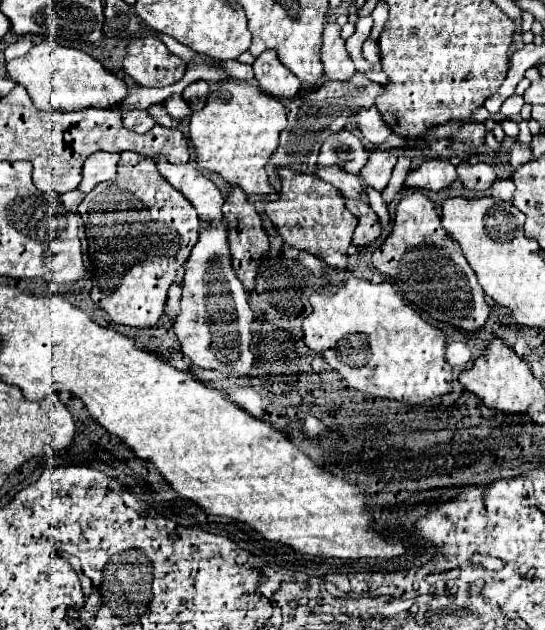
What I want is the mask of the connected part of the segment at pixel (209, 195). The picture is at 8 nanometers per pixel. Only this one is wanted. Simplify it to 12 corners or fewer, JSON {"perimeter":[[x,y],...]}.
{"perimeter":[[156,156],[160,174],[196,208],[220,224],[224,198],[192,164]]}

